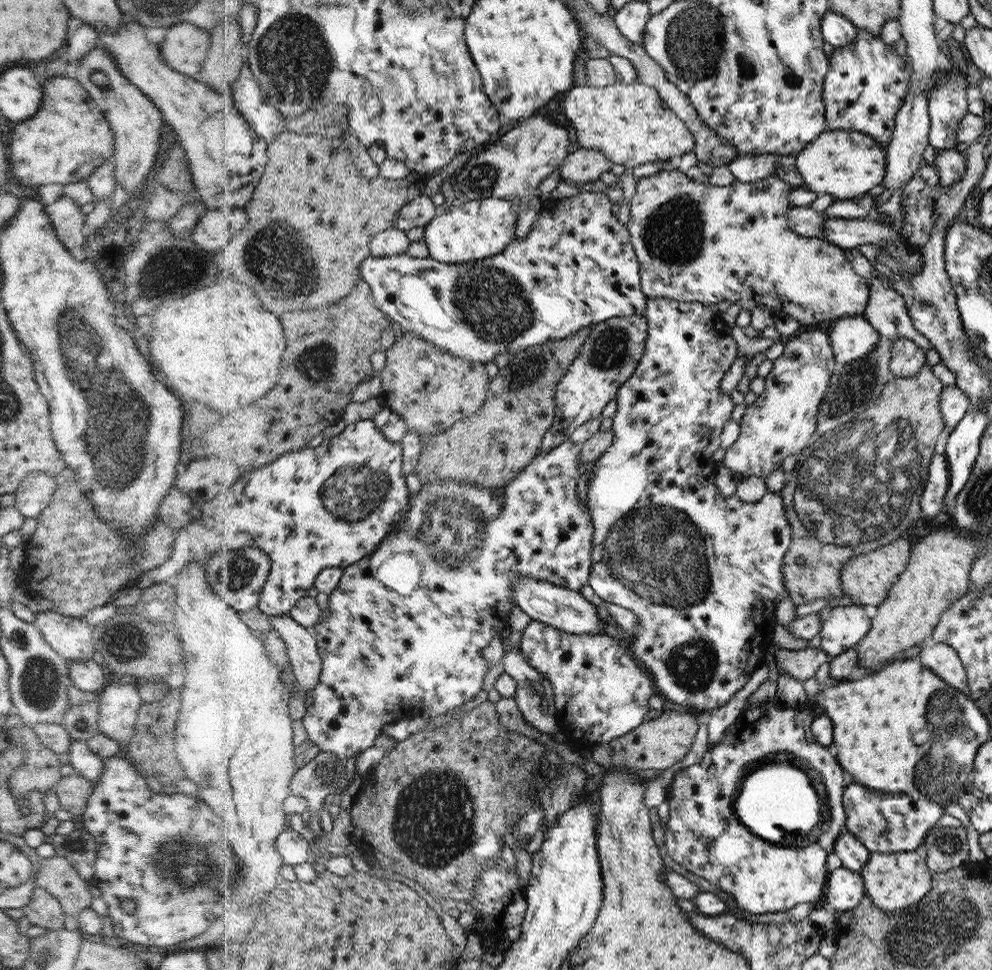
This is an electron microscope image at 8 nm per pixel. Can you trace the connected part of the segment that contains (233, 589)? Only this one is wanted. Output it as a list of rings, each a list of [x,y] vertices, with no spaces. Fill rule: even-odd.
[[[243,548],[234,554],[221,554],[212,558],[205,565],[207,583],[224,602],[231,600],[232,606],[240,612],[255,609],[261,604],[264,587],[269,582],[272,572],[272,559],[261,548]]]

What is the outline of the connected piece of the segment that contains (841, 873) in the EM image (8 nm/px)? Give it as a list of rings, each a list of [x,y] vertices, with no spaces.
[[[840,867],[828,873],[828,907],[837,912],[856,908],[865,894],[863,878],[849,868]]]

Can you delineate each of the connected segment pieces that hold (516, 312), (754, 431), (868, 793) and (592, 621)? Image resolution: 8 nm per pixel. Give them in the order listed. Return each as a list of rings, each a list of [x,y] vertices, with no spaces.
[[[580,193],[574,196],[574,198],[568,198],[562,200],[562,202],[558,202],[556,206],[550,204],[550,208],[542,208],[537,215],[536,223],[534,223],[532,229],[530,229],[530,233],[528,233],[524,239],[515,237],[511,244],[509,244],[509,248],[504,250],[504,253],[494,255],[494,257],[480,259],[480,261],[474,261],[472,263],[454,265],[440,262],[431,257],[412,257],[412,255],[408,253],[393,255],[392,257],[372,256],[362,264],[361,273],[363,278],[368,281],[368,284],[371,284],[374,292],[376,292],[376,299],[380,307],[387,312],[390,318],[396,320],[403,331],[414,332],[414,334],[420,336],[422,340],[433,342],[436,346],[444,350],[449,350],[465,359],[472,359],[474,362],[481,362],[485,366],[486,362],[494,361],[496,356],[504,352],[514,355],[524,349],[541,345],[548,341],[570,338],[584,328],[592,327],[614,317],[645,313],[649,298],[641,289],[640,264],[632,248],[629,231],[626,230],[626,228],[627,226],[622,226],[622,224],[614,218],[614,214],[612,214],[612,204],[610,204],[606,193]]]
[[[822,330],[800,331],[784,340],[784,352],[773,360],[770,373],[764,377],[765,390],[748,405],[739,421],[737,440],[725,451],[720,464],[730,469],[735,480],[766,476],[781,468],[782,460],[790,454],[798,456],[810,442],[816,428],[816,414],[825,397],[830,377],[838,367],[831,336]]]
[[[850,781],[846,792],[843,793],[843,804],[847,808],[848,831],[855,834],[871,853],[915,851],[924,842],[927,834],[935,831],[936,823],[944,816],[946,807],[946,804],[916,800],[900,793],[884,793],[853,781]]]
[[[519,576],[513,584],[513,597],[516,604],[530,618],[547,623],[548,626],[566,631],[570,634],[602,635],[608,633],[610,625],[598,615],[595,605],[590,603],[581,593],[556,586],[545,580],[536,580],[529,576]]]

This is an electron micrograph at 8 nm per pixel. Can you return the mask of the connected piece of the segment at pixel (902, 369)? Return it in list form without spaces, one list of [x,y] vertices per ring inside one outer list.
[[[898,338],[894,341],[891,370],[895,377],[912,378],[917,376],[925,363],[923,347],[908,338]]]

